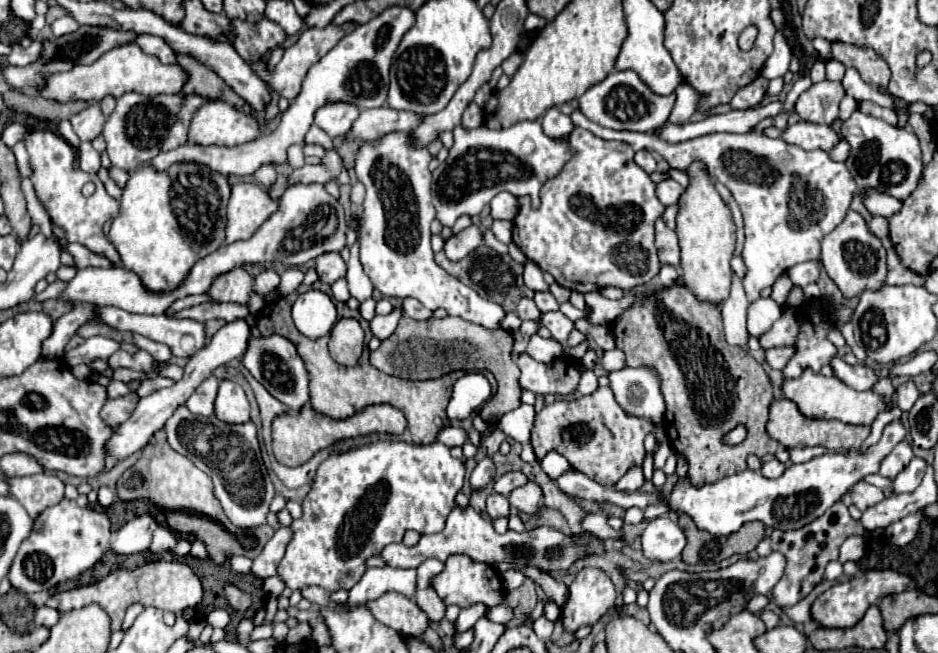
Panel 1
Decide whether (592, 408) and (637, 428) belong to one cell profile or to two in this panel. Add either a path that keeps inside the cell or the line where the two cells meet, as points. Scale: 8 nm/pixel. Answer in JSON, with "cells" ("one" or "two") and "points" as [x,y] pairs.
{"cells":"one","points":[[608,413],[616,422]]}

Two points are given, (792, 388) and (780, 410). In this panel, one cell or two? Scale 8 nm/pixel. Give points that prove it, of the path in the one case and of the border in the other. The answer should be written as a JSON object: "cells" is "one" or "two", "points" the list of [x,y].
{"cells":"two","points":[[782,398],[792,401],[805,417],[837,420],[849,425],[863,426]]}

